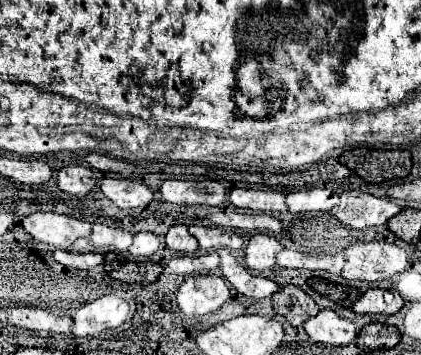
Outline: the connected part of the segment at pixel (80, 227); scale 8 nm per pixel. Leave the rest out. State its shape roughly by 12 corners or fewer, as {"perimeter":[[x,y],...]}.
{"perimeter":[[31,213],[21,223],[35,241],[67,249],[89,223],[59,213]]}

